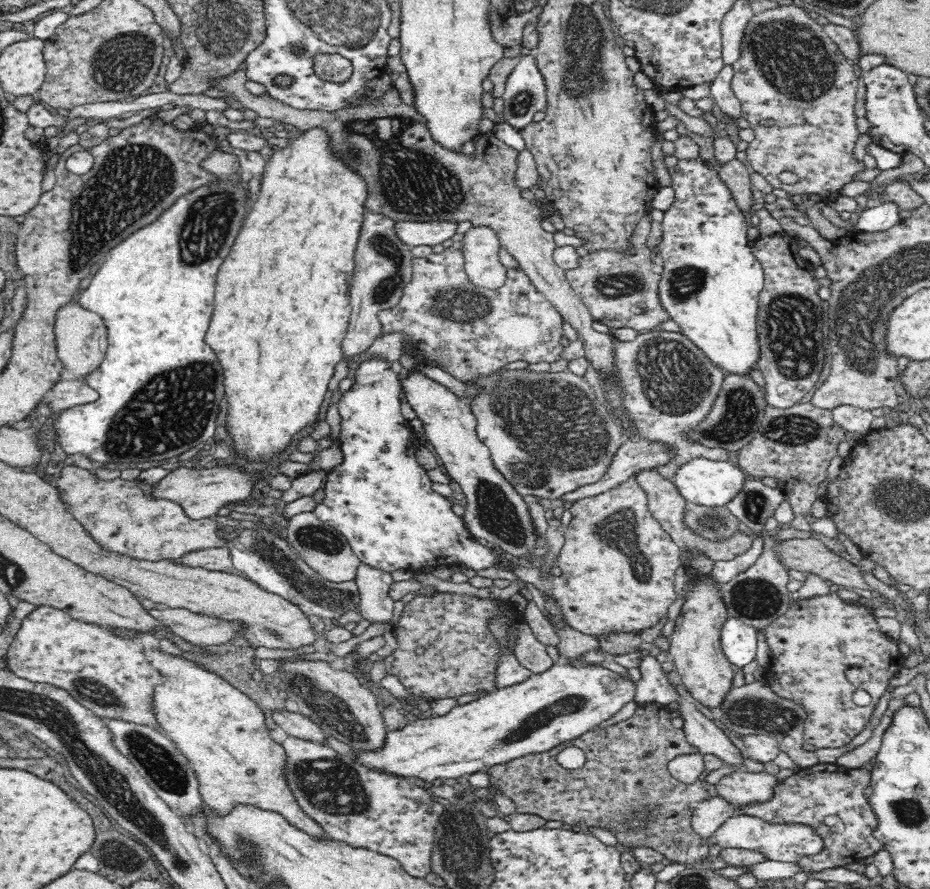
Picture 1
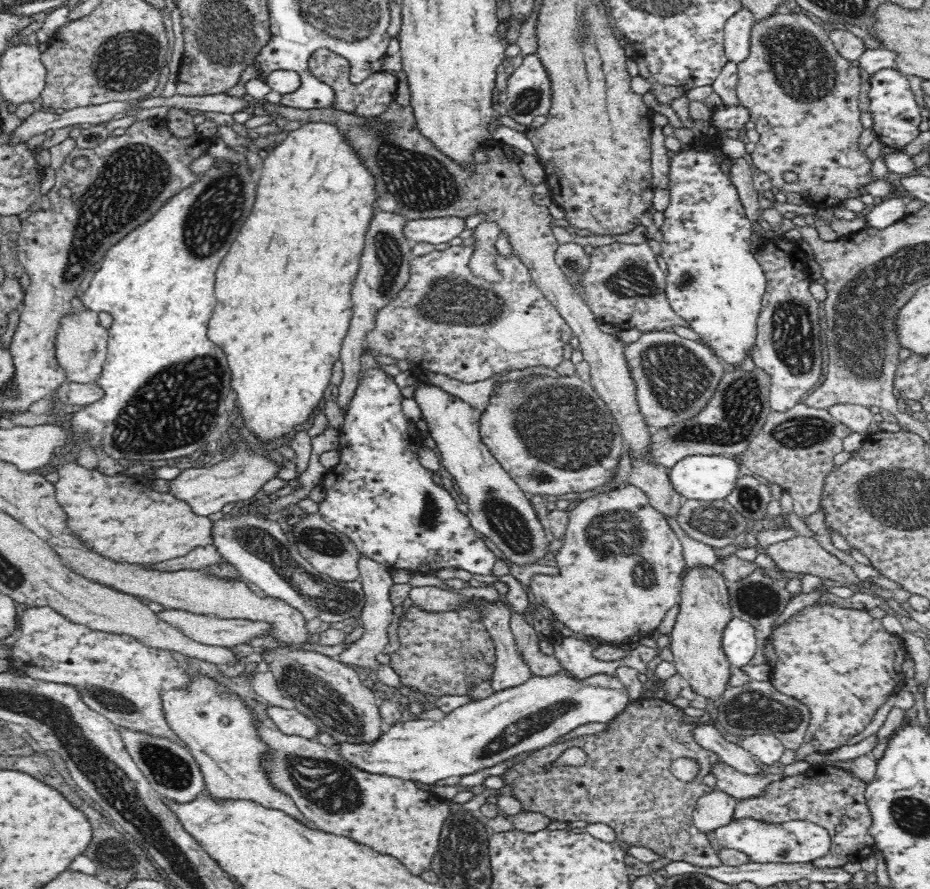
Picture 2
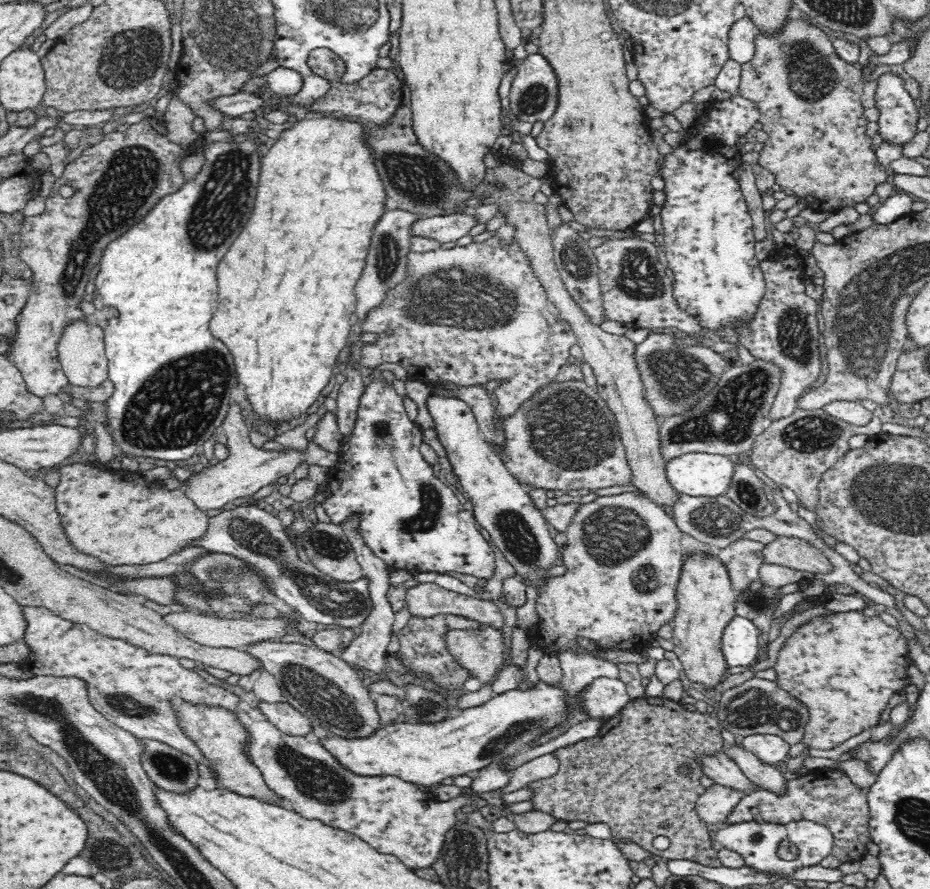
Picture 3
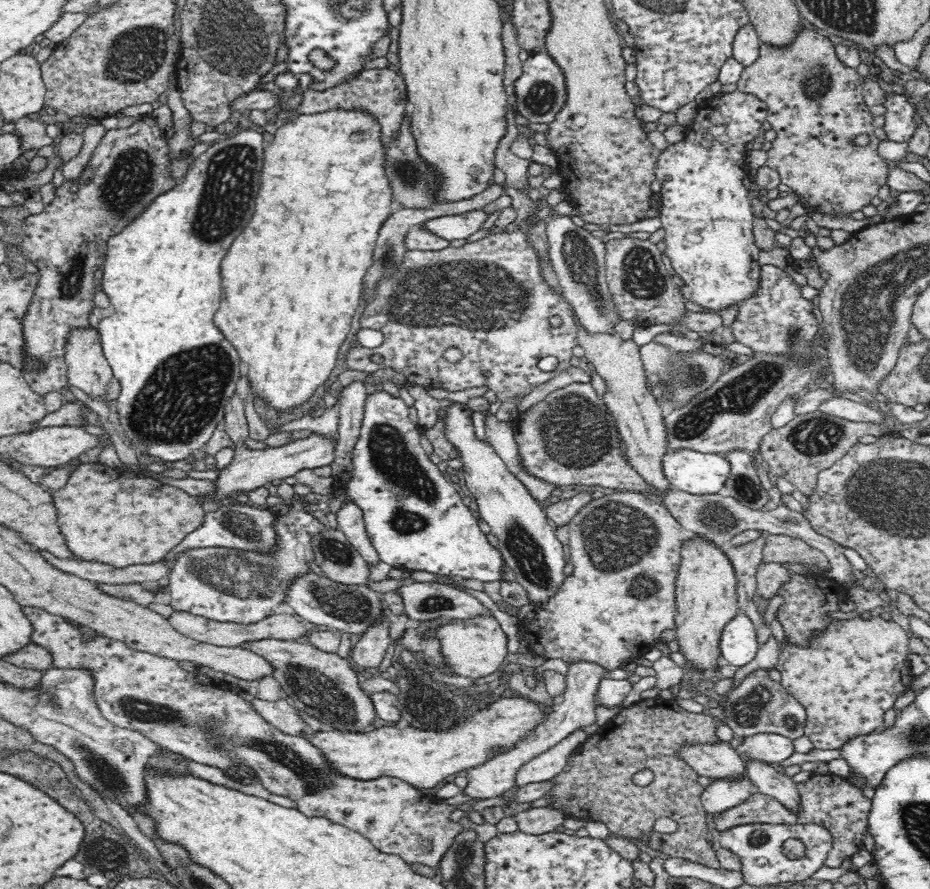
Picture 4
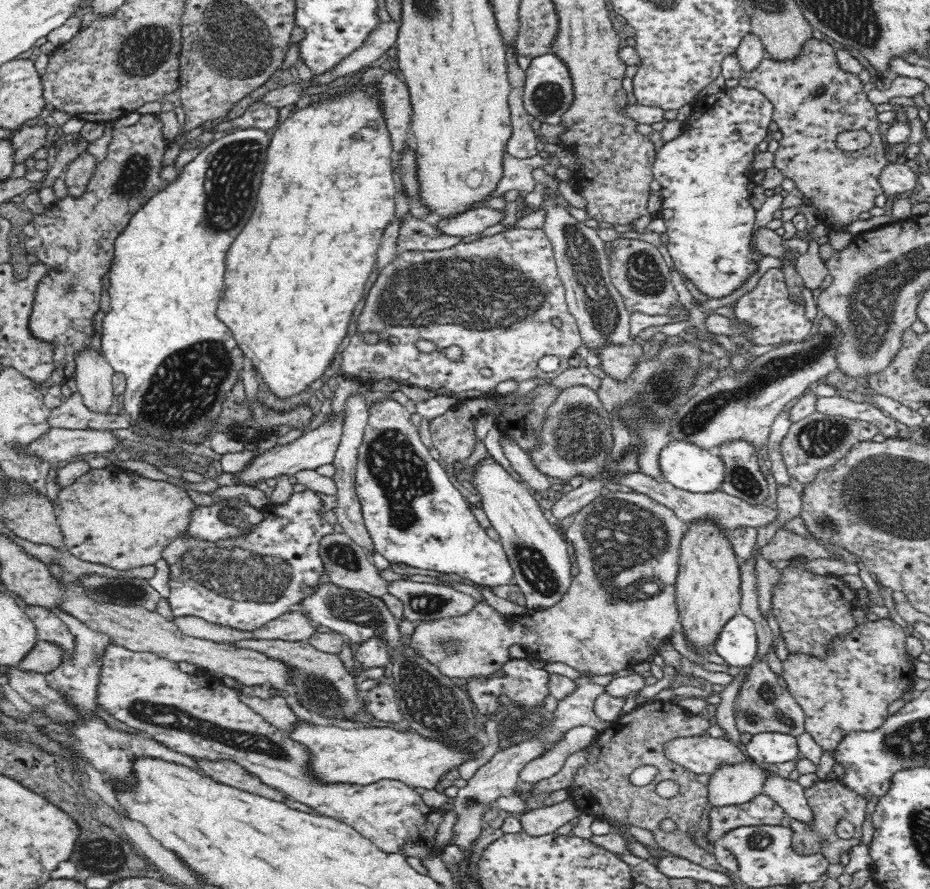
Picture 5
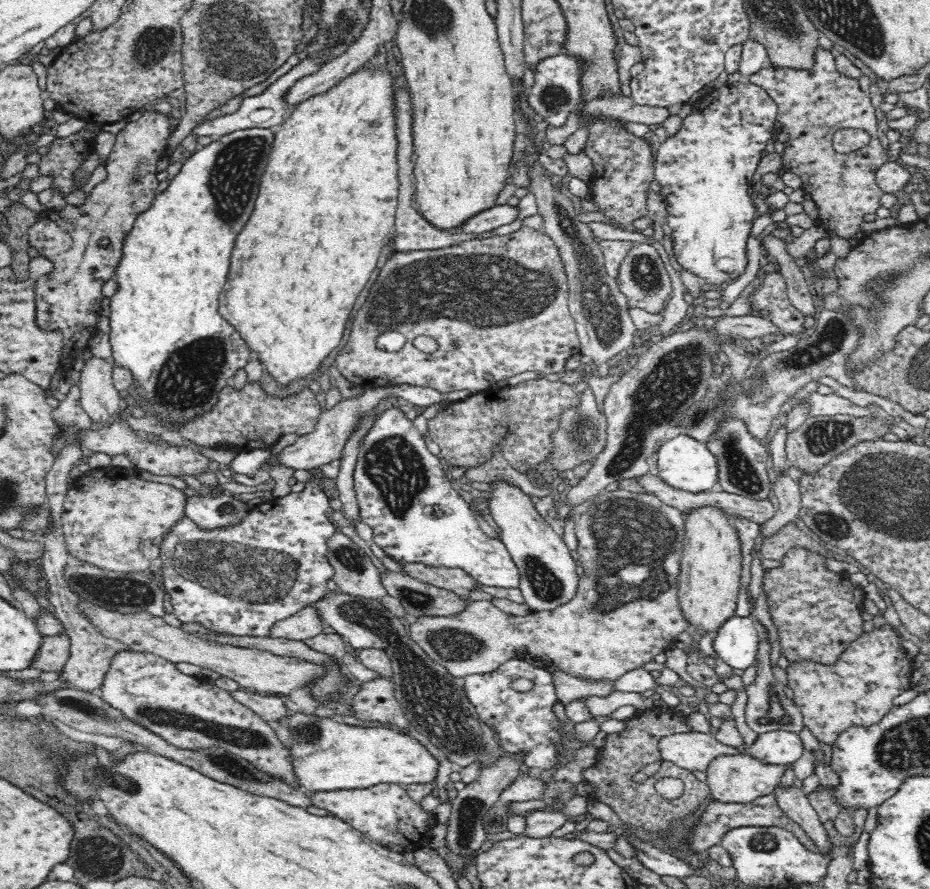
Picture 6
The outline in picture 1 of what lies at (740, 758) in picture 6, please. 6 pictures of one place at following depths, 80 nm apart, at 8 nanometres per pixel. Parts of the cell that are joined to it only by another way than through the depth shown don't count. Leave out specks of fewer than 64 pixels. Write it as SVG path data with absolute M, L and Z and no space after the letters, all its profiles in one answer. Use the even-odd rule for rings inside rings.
M716 795L702 801L691 816L691 828L702 839L707 840L716 830L734 816L736 811L726 799Z

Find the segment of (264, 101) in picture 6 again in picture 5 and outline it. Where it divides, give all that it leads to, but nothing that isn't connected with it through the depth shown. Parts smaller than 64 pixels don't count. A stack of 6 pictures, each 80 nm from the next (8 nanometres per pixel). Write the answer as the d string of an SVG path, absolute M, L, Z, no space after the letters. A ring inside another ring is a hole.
M254 103L242 116L227 122L222 122L212 131L217 135L247 128L264 129L265 131L271 132L277 126L278 109L278 107L272 107L264 103Z

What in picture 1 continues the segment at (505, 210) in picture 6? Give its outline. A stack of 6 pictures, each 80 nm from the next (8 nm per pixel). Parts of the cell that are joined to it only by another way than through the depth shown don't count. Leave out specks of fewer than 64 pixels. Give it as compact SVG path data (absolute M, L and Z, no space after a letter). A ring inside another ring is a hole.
M397 222L395 232L409 247L434 247L452 238L456 228L454 222Z

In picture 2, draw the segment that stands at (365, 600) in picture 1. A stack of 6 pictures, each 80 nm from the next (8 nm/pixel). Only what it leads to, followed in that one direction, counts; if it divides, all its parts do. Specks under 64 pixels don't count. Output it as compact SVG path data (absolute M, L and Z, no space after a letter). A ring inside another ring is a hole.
M359 558L359 580L362 585L362 591L364 591L364 608L360 612L359 622L364 626L364 633L360 639L354 641L347 649L344 649L337 659L344 664L354 664L356 666L364 666L364 668L371 668L377 672L379 681L388 687L400 690L402 687L399 676L394 672L392 667L388 665L382 665L376 661L376 656L384 650L384 646L388 644L388 633L386 628L390 626L390 622L394 620L394 604L391 601L389 592L394 584L392 581L391 570L384 567L384 565L370 560L370 558Z

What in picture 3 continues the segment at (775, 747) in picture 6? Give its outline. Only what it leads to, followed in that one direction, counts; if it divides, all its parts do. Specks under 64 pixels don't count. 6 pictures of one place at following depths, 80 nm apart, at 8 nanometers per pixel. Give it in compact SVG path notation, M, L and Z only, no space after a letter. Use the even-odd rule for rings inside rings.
M754 734L742 738L741 747L752 752L763 764L775 766L785 763L791 746L772 734Z

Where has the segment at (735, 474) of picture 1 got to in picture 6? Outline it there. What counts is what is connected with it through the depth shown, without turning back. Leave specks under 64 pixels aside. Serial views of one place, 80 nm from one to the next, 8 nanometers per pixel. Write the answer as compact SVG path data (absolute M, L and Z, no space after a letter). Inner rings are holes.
M678 435L664 444L656 452L655 473L666 484L688 493L708 492L718 488L719 468L716 457L706 444L688 435Z

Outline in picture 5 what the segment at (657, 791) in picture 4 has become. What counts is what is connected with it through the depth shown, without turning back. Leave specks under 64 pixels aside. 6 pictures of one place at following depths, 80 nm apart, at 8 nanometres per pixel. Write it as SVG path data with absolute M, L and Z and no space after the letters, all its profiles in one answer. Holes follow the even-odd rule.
M664 700L645 702L634 708L631 712L624 713L618 716L613 724L606 730L598 732L597 738L588 746L587 762L580 766L578 772L573 777L571 785L566 788L568 790L568 799L580 809L580 814L590 814L593 818L602 819L608 822L613 832L628 832L625 827L638 827L644 830L648 830L654 834L656 843L660 848L668 850L670 854L690 860L690 862L699 864L718 872L728 872L726 868L720 866L720 863L716 860L716 857L710 853L704 846L700 845L695 838L695 835L700 835L699 822L702 818L702 813L706 806L708 806L708 799L706 794L707 785L703 785L698 779L695 773L688 771L688 769L671 762L666 756L665 746L671 743L676 738L704 738L704 736L710 736L707 731L713 727L714 721L703 714L688 713L684 708L673 704L673 702ZM643 766L653 766L658 769L658 775L645 786L635 786L629 779L629 776L637 769ZM664 780L674 780L678 782L678 794L672 798L662 798L656 792L656 785ZM664 818L670 818L674 820L678 825L678 830L675 832L662 832L658 830L658 824L660 820Z

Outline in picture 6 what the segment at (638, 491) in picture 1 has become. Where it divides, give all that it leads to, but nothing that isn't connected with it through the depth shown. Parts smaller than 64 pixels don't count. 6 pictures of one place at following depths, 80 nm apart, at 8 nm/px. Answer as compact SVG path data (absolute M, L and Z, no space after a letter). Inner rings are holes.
M614 490L614 492L603 492L594 498L586 511L578 514L574 519L574 534L577 538L577 549L580 566L583 568L583 574L578 578L578 588L576 594L564 602L560 607L554 610L533 611L525 617L514 617L506 612L502 612L490 601L471 601L464 612L450 615L447 617L418 617L416 622L410 626L411 639L420 645L420 648L428 654L436 664L443 666L454 678L464 678L471 674L486 674L500 668L508 659L514 658L514 650L522 650L524 653L531 654L532 657L540 660L546 666L554 665L561 668L565 673L575 676L584 676L584 678L602 678L613 682L620 678L624 673L636 670L638 666L652 662L656 654L660 654L664 648L674 648L676 646L676 636L684 630L689 630L689 624L680 610L678 603L678 576L680 574L680 558L683 550L683 540L685 536L685 517L678 509L665 505L658 501L654 496L643 494L632 494L626 490Z

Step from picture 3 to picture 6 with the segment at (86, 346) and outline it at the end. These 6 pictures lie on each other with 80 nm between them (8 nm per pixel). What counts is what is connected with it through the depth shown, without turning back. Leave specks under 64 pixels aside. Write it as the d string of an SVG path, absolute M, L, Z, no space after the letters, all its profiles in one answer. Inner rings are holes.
M102 358L88 359L81 370L77 384L81 394L82 408L95 424L104 424L108 418L118 415L121 408L120 394L112 381L113 365Z

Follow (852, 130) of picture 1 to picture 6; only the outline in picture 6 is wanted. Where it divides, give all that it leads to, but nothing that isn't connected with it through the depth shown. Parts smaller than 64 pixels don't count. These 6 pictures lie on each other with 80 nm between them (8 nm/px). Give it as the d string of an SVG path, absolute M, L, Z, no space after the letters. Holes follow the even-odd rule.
M816 46L812 55L814 55L812 68L778 68L769 64L744 79L762 87L776 103L778 109L776 120L780 122L781 130L789 135L788 140L784 142L784 152L780 154L782 170L800 177L800 188L818 207L817 222L822 228L834 236L851 239L858 233L858 226L864 222L863 216L875 214L880 208L880 196L884 192L877 185L875 174L880 166L894 156L894 152L886 151L878 140L878 120L870 101L870 93L860 89L858 80L846 77L837 69L834 51ZM845 128L867 130L871 136L868 146L850 154L836 152L833 149L833 134Z

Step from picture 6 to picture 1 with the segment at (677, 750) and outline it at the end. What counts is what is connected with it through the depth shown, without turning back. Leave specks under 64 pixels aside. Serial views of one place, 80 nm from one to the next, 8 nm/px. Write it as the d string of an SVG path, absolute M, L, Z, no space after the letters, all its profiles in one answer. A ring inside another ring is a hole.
M742 770L724 776L715 787L717 795L726 799L737 811L746 805L768 802L774 796L776 784L773 774L754 774Z

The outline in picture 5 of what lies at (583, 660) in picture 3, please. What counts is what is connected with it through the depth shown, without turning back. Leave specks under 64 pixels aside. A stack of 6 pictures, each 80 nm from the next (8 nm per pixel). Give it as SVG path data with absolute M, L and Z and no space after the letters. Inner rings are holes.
M579 672L579 676L572 680L575 690L558 702L556 710L552 712L550 722L546 722L538 733L529 736L526 741L502 746L487 764L476 770L473 776L467 780L466 786L459 788L456 801L453 803L454 812L458 814L458 822L453 829L453 834L455 834L453 844L456 844L459 848L473 847L485 825L483 816L489 805L500 796L511 795L512 790L519 784L519 773L524 769L524 766L543 756L554 744L562 740L572 728L590 726L597 732L602 732L611 726L608 722L602 722L594 712L597 696L605 693L605 688L592 681L593 676L594 674L589 674L589 672Z

